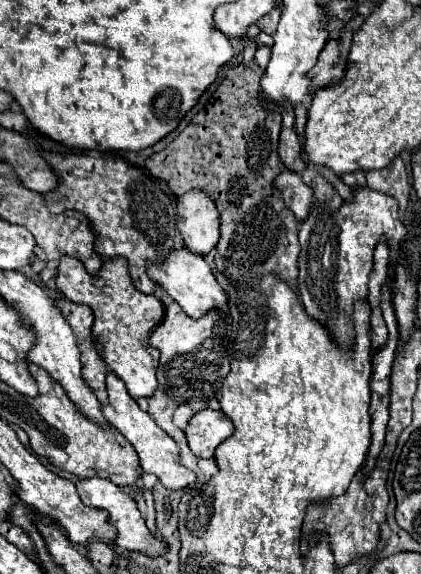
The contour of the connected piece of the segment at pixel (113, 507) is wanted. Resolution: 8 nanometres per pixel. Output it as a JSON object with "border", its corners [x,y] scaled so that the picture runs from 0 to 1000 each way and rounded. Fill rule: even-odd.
{"border":[[[211,831],[211,834],[192,834],[183,838],[183,855],[188,855],[188,866],[192,873],[202,873],[202,880],[216,880],[216,883],[240,883],[259,894],[259,915],[268,915],[278,922],[278,936],[273,936],[273,949],[283,960],[335,960],[354,970],[368,970],[368,967],[382,967],[392,960],[392,946],[354,929],[349,915],[344,915],[344,904],[335,901],[330,887],[325,887],[325,876],[316,866],[306,866],[287,848],[268,845],[259,834],[249,831]]]}

